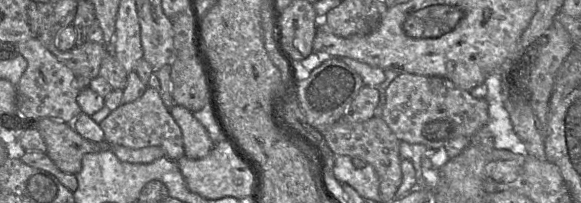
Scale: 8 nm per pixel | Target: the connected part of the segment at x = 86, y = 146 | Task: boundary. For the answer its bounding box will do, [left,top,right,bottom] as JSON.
[35,118,112,175]

